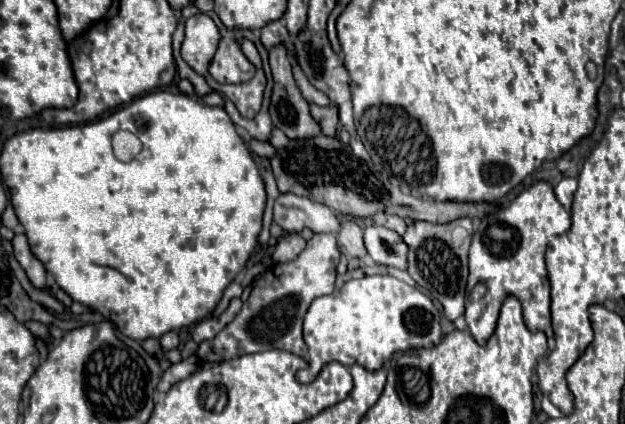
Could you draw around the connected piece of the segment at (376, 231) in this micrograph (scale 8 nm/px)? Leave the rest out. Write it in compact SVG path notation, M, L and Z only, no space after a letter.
M373 224L363 230L363 242L373 262L387 268L407 270L407 244L397 232Z

